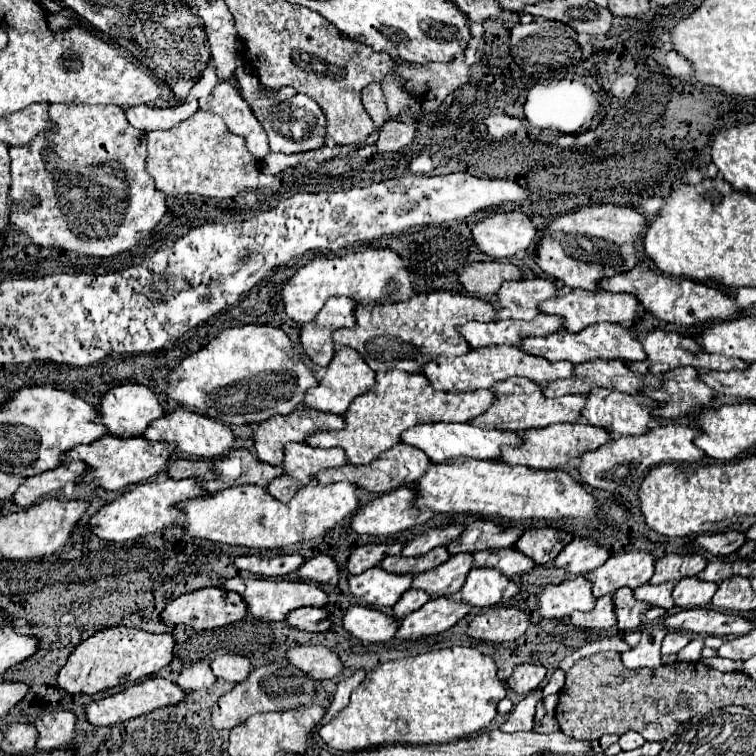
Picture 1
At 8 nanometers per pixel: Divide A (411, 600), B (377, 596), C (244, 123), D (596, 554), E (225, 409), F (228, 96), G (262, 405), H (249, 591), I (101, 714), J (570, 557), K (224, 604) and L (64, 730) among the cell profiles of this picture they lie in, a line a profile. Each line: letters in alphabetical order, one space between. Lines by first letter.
A
B
C F
D J
E G
H
I
K
L

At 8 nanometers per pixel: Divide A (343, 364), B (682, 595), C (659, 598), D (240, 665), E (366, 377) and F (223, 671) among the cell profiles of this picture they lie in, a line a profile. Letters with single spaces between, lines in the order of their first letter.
A E
B
C
D F

